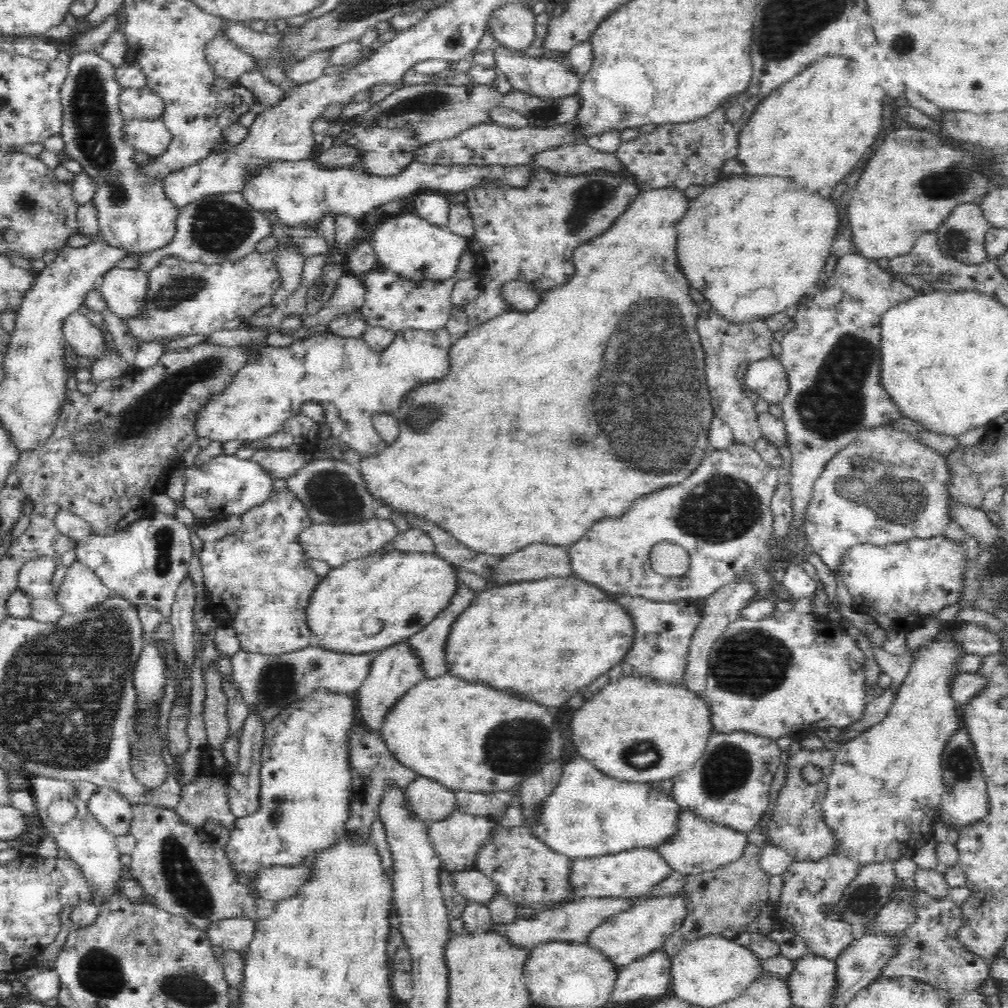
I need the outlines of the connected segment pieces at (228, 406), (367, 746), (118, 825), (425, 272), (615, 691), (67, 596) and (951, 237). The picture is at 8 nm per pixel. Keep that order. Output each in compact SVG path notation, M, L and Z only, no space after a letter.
M445 328L399 331L393 341L379 351L370 348L361 337L343 337L329 331L318 332L278 348L265 343L260 348L260 358L240 370L224 394L216 396L200 412L196 422L197 436L221 443L256 440L276 432L287 418L299 413L301 404L316 402L325 408L326 424L332 436L340 440L341 446L356 450L361 457L382 454L387 444L375 431L371 416L391 415L400 408L404 395L412 389L445 378L450 373L449 350L453 343L454 339Z
M359 725L353 727L351 732L350 767L352 767L352 796L350 816L347 820L345 832L348 833L370 833L371 824L377 820L377 808L379 805L380 793L384 792L385 784L391 782L407 788L416 778L417 773L406 767L390 748L383 742L381 736L374 736L368 729Z
M96 788L86 800L85 807L110 834L119 837L129 831L133 817L132 805L113 789Z
M413 211L382 219L371 232L370 242L378 259L379 269L394 273L413 284L442 283L457 274L462 254L468 240L448 231L448 226L438 227L421 220Z
M636 674L624 676L624 678L620 678L620 680L614 682L614 684L606 684L606 686L604 686L592 700L588 700L586 704L582 704L580 708L574 711L569 726L571 731L571 743L573 744L575 755L588 759L592 765L599 768L604 774L622 778L622 780L627 782L640 783L655 783L676 778L680 772L688 770L697 760L702 758L708 742L714 734L707 700L702 698L700 694L692 691L692 689L686 687L686 684L683 683L664 683L658 679L648 678L648 676L644 675L636 676Z
M80 559L66 567L66 574L56 588L55 601L65 613L81 613L104 600L111 590L102 579Z
M976 203L960 204L946 217L936 231L940 252L964 264L982 264L988 260L984 251L984 236L989 231Z

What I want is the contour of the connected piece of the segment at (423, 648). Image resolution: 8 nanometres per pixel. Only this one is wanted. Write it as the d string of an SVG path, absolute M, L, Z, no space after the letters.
M460 582L450 604L424 630L416 632L405 640L407 647L419 660L425 678L436 678L448 674L446 644L452 624L474 601L474 590Z

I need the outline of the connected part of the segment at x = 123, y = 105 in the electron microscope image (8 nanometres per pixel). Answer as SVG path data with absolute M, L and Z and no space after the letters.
M125 88L120 94L120 112L127 121L134 119L158 119L164 114L166 103L152 89Z

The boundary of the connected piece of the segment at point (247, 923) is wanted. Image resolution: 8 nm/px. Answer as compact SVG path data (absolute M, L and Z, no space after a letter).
M243 916L228 919L216 919L208 922L204 928L205 937L212 946L222 950L240 951L252 940L254 920Z

